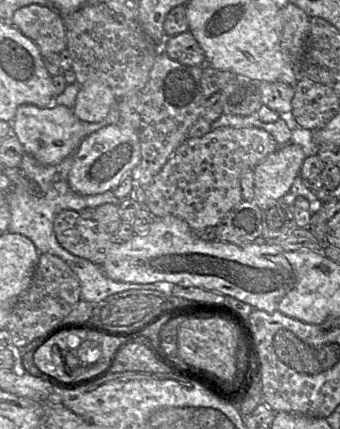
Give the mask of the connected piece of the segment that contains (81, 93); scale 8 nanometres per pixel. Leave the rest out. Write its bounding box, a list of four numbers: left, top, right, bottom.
[72,81,117,123]

